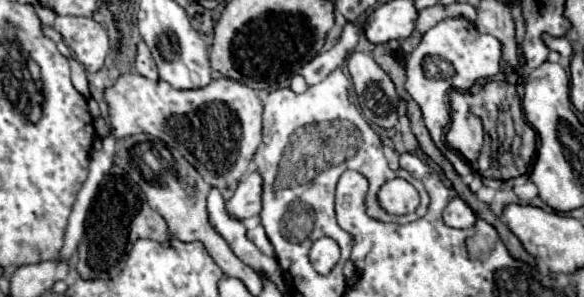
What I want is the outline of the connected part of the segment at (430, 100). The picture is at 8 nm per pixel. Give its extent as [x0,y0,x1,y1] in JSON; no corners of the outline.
[404,17,502,177]

